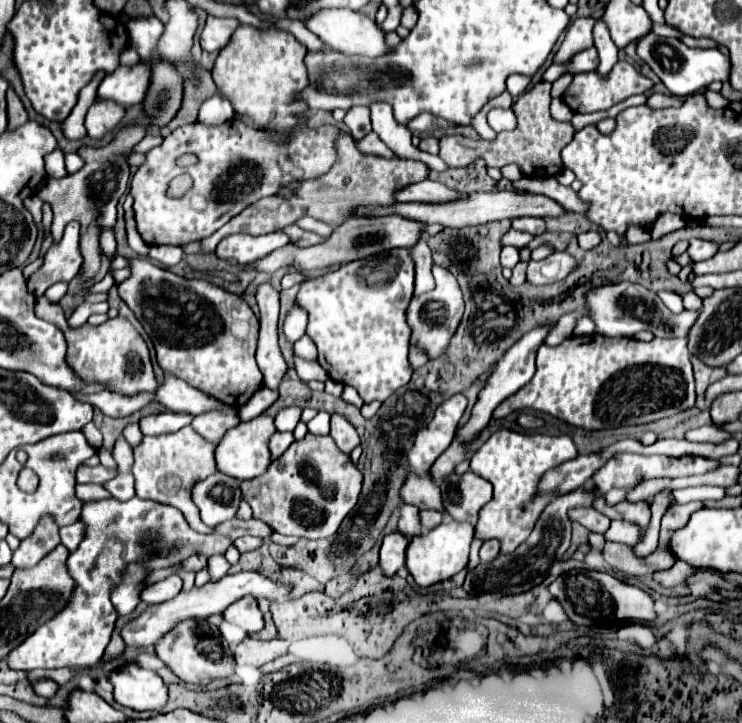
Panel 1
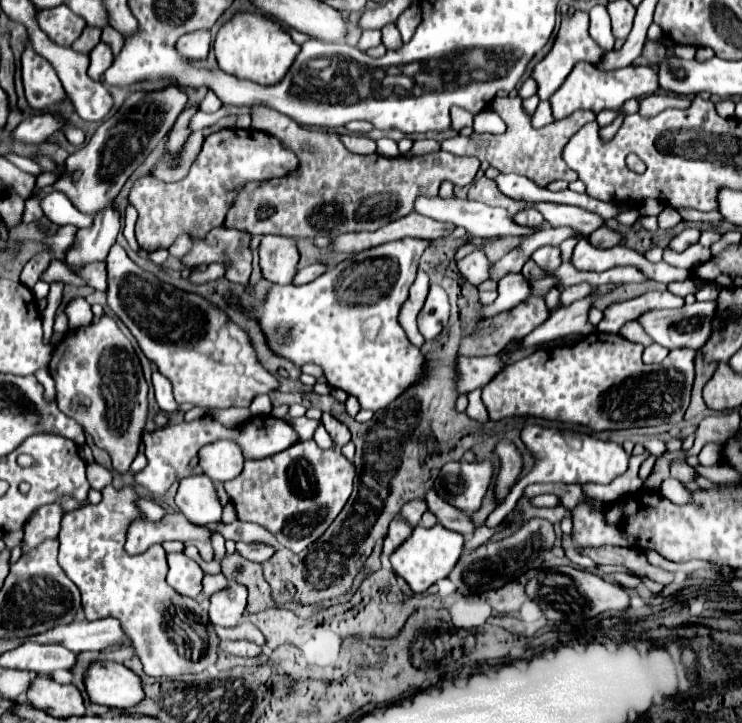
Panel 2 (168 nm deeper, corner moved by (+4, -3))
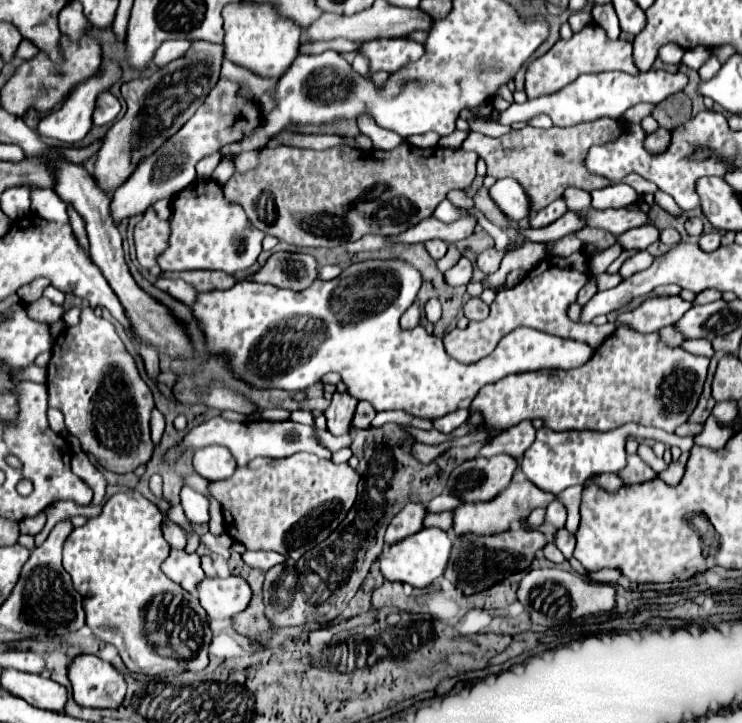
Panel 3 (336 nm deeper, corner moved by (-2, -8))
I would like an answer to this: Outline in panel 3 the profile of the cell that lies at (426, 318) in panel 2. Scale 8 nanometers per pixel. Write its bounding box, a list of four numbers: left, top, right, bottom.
[424,299,442,323]

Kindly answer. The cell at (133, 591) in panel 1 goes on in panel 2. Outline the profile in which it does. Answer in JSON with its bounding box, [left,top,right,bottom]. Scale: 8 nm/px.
[58,486,218,678]

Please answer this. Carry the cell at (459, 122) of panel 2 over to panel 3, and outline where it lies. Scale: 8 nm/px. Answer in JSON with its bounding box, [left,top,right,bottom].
[460,71,688,127]

